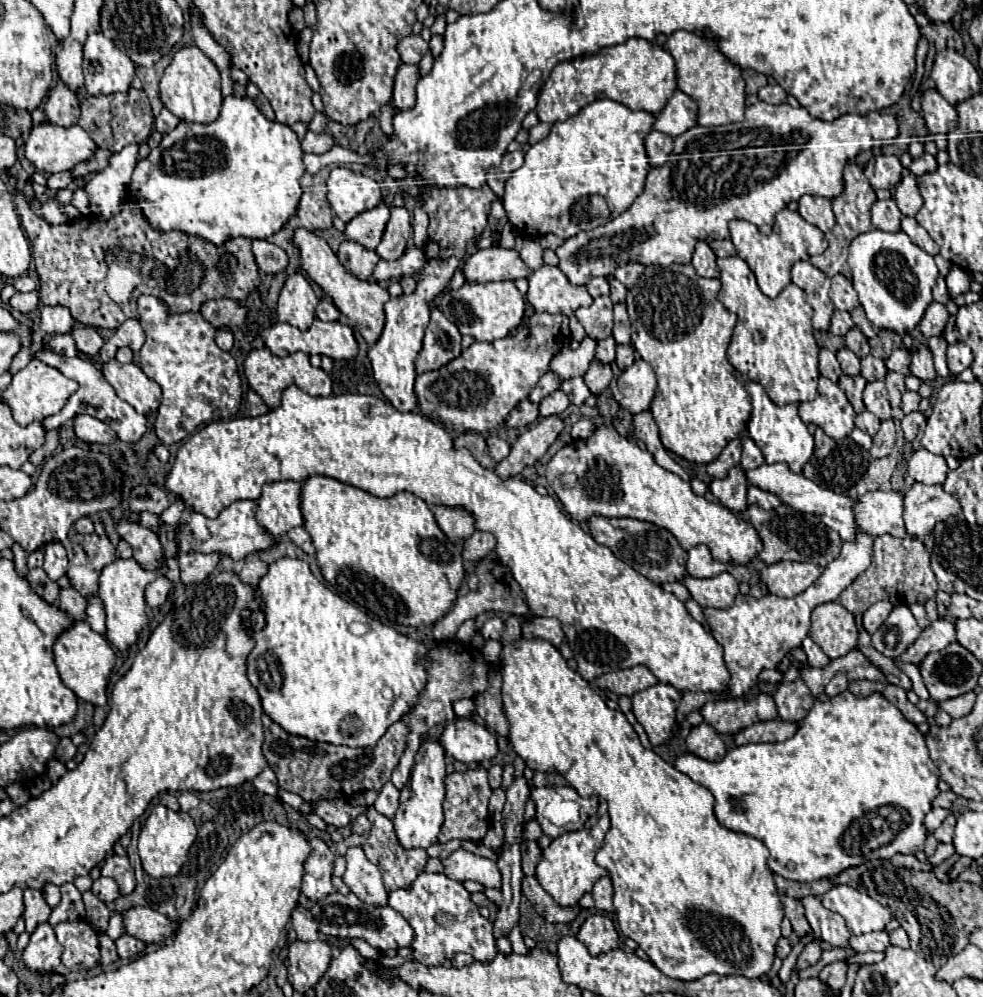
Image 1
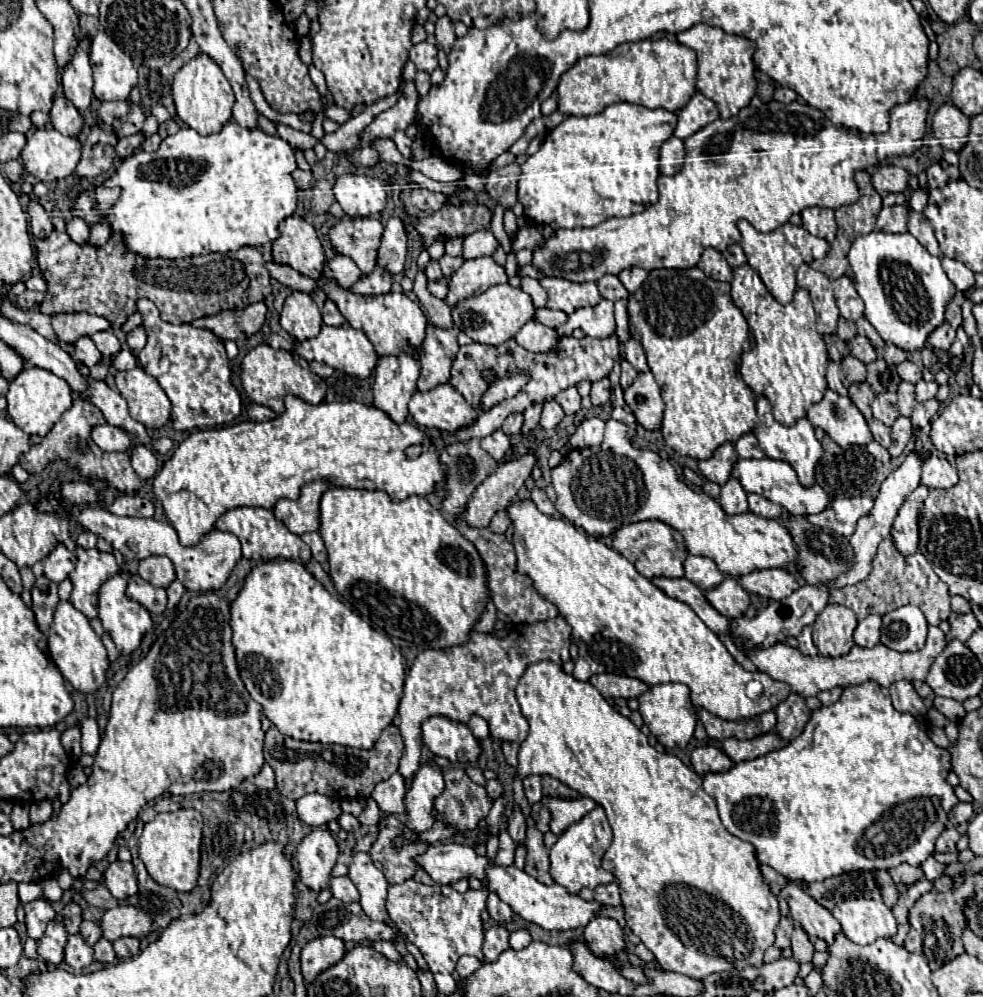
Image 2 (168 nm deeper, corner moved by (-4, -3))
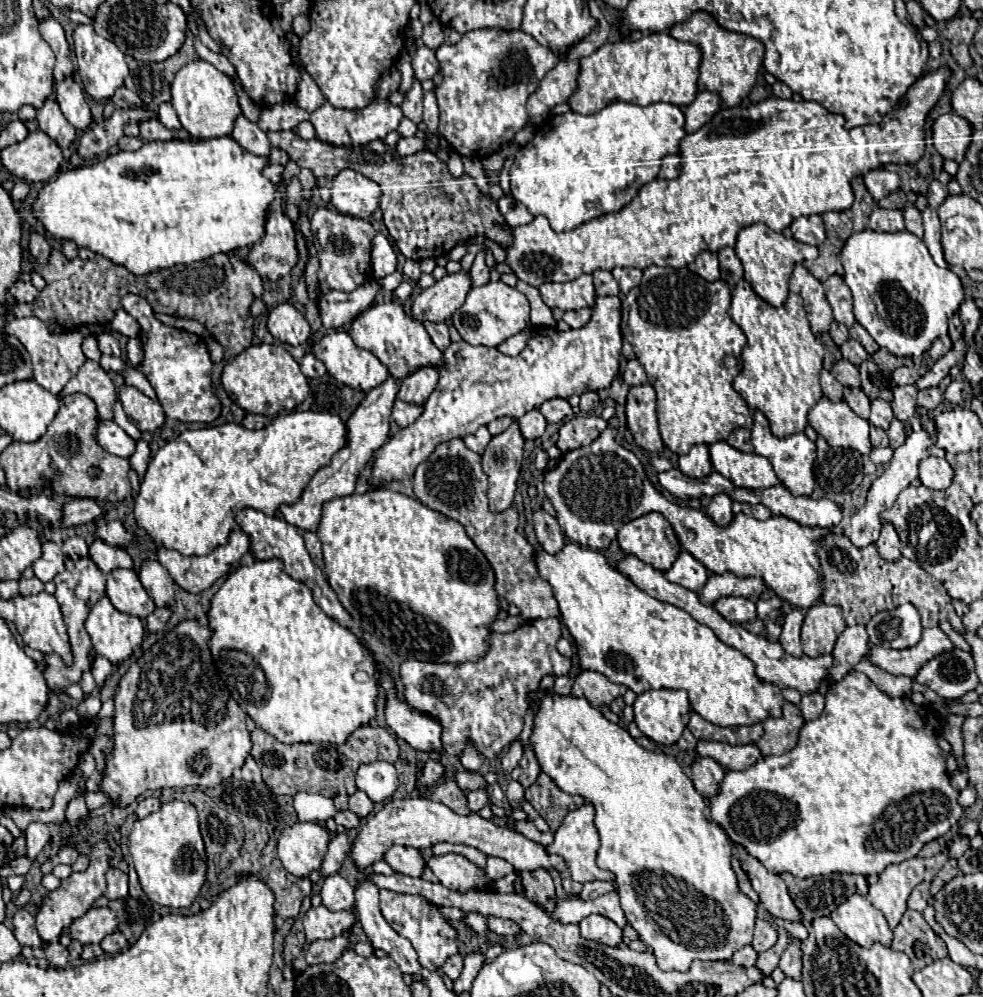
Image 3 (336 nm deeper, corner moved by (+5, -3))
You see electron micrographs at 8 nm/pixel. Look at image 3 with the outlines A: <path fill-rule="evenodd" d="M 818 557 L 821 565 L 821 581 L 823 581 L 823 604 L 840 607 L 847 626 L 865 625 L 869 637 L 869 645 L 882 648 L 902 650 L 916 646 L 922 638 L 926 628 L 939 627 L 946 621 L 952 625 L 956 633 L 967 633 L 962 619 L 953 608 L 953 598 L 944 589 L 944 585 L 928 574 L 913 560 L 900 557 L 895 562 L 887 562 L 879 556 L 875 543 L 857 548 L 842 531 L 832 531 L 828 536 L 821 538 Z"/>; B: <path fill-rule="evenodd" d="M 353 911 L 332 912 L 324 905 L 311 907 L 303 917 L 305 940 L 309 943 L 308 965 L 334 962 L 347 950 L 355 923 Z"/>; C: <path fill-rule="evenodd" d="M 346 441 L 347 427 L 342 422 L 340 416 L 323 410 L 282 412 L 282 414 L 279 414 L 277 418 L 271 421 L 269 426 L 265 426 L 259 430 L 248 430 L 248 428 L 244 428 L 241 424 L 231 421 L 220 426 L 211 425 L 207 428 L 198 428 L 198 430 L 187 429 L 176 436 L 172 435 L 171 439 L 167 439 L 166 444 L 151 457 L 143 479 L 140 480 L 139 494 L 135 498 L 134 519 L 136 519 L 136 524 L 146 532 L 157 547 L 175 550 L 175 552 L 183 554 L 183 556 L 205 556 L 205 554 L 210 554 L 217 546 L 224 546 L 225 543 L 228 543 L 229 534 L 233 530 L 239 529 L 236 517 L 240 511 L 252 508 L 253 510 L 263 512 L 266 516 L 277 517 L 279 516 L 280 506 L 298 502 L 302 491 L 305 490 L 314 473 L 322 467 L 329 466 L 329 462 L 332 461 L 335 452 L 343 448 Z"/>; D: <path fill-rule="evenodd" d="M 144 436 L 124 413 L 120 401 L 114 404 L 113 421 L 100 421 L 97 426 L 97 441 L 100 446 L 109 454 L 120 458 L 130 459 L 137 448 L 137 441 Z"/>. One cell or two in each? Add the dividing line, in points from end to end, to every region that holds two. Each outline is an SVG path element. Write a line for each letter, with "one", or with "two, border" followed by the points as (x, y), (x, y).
A: two, border (865, 625), (876, 613), (909, 603), (919, 614), (924, 629)
B: two, border (349, 929), (345, 929), (334, 937), (316, 939), (309, 943)
C: one
D: two, border (113, 421), (125, 431), (136, 441)

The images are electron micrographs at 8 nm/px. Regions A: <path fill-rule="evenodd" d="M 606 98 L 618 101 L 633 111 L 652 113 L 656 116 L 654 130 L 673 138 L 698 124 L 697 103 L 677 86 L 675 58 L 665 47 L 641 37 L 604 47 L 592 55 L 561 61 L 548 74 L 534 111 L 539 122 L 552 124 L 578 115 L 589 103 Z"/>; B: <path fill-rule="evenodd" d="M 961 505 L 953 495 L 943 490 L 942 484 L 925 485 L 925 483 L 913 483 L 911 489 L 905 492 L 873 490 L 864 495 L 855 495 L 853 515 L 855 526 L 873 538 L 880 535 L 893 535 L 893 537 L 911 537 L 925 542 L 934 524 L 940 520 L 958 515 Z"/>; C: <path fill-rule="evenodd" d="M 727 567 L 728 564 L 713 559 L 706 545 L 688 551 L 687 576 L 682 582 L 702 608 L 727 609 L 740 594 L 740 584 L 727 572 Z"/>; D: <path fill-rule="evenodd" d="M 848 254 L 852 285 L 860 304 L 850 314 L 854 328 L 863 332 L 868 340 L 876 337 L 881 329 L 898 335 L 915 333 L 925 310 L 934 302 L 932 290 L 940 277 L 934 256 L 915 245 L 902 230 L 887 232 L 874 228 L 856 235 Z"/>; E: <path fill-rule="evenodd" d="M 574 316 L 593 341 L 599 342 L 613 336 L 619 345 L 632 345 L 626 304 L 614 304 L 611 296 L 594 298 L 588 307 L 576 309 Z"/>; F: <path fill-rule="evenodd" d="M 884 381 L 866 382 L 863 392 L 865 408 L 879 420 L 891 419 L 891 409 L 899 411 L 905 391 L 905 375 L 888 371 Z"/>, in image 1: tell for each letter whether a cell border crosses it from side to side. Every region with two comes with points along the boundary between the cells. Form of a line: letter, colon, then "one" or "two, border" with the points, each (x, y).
A: two, border (678, 88), (666, 101), (656, 115)
B: two, border (903, 493), (902, 521), (905, 531), (910, 535)
C: two, border (726, 572), (723, 571), (707, 578), (687, 575)
D: two, border (860, 303), (866, 317), (880, 329)
E: two, border (614, 304), (613, 320), (612, 335)
F: two, border (884, 381), (888, 394), (888, 403), (892, 408)

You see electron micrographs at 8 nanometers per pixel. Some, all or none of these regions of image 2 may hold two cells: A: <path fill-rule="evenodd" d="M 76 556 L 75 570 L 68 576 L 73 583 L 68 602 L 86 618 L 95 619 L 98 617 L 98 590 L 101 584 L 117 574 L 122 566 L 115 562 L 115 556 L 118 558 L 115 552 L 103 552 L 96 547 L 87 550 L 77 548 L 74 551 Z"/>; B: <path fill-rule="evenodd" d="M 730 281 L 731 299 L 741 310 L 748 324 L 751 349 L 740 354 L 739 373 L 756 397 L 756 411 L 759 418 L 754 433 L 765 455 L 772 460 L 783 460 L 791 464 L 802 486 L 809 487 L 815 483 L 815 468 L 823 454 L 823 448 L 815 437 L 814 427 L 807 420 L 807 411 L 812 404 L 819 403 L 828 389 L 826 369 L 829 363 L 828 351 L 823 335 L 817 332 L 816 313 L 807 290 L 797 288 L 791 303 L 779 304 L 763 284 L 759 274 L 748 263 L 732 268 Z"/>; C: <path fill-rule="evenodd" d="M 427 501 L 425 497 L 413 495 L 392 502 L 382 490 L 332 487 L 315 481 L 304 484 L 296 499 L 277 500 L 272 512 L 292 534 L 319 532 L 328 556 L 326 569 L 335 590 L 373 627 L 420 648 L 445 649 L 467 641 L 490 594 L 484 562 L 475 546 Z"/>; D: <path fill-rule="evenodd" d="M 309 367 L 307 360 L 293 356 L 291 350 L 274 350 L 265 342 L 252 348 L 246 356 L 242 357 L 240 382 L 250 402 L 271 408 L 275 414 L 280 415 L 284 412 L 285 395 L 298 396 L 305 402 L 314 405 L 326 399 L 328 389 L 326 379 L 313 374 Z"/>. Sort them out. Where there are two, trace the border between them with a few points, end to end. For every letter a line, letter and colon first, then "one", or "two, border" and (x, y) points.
A: one
B: two, border (757, 396), (762, 395), (769, 402), (772, 415), (784, 425), (805, 417)
C: two, border (331, 486), (319, 498), (318, 530)
D: one

